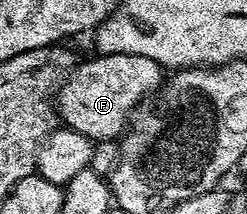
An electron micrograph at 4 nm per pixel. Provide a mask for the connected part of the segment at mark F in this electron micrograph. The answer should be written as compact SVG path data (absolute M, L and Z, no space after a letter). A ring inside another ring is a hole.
M102 55L77 62L58 87L58 115L63 126L82 133L93 141L119 140L136 106L145 102L162 82L162 68L150 57L137 55Z

